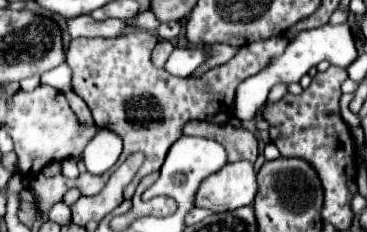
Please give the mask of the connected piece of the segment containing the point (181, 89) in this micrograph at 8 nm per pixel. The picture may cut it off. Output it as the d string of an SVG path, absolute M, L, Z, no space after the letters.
M129 31L115 39L79 37L69 43L67 63L73 69L73 89L89 105L97 127L109 129L123 139L123 153L117 165L103 175L83 173L77 179L67 179L63 175L47 179L39 173L35 179L31 179L31 187L39 195L39 209L43 215L47 215L49 207L61 201L63 195L73 187L79 189L81 195L97 195L105 187L109 175L127 159L127 155L141 151L145 153L145 163L131 183L133 197L139 181L145 175L161 169L169 147L183 135L183 127L189 121L207 121L217 125L225 125L231 121L231 105L227 103L227 99L233 97L235 101L235 91L239 83L261 71L261 67L265 67L265 63L269 63L273 55L279 55L285 49L289 39L277 35L265 41L243 45L237 57L233 57L229 63L213 67L201 77L187 79L173 77L165 69L153 65L151 51L157 43L159 37L149 31Z

